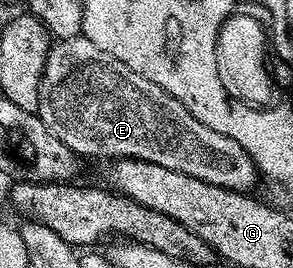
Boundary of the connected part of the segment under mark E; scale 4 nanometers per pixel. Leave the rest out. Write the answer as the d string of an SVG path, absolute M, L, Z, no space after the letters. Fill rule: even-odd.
M84 37L63 39L49 48L49 56L43 69L39 101L36 115L71 149L78 157L85 155L109 155L110 160L138 159L151 165L161 165L163 169L175 169L175 173L187 173L199 181L226 187L232 191L252 192L259 180L257 164L234 139L223 137L213 129L203 125L192 111L181 104L169 91L165 91L155 81L147 81L135 69L123 61L100 51L94 43ZM77 59L85 63L77 71Z

